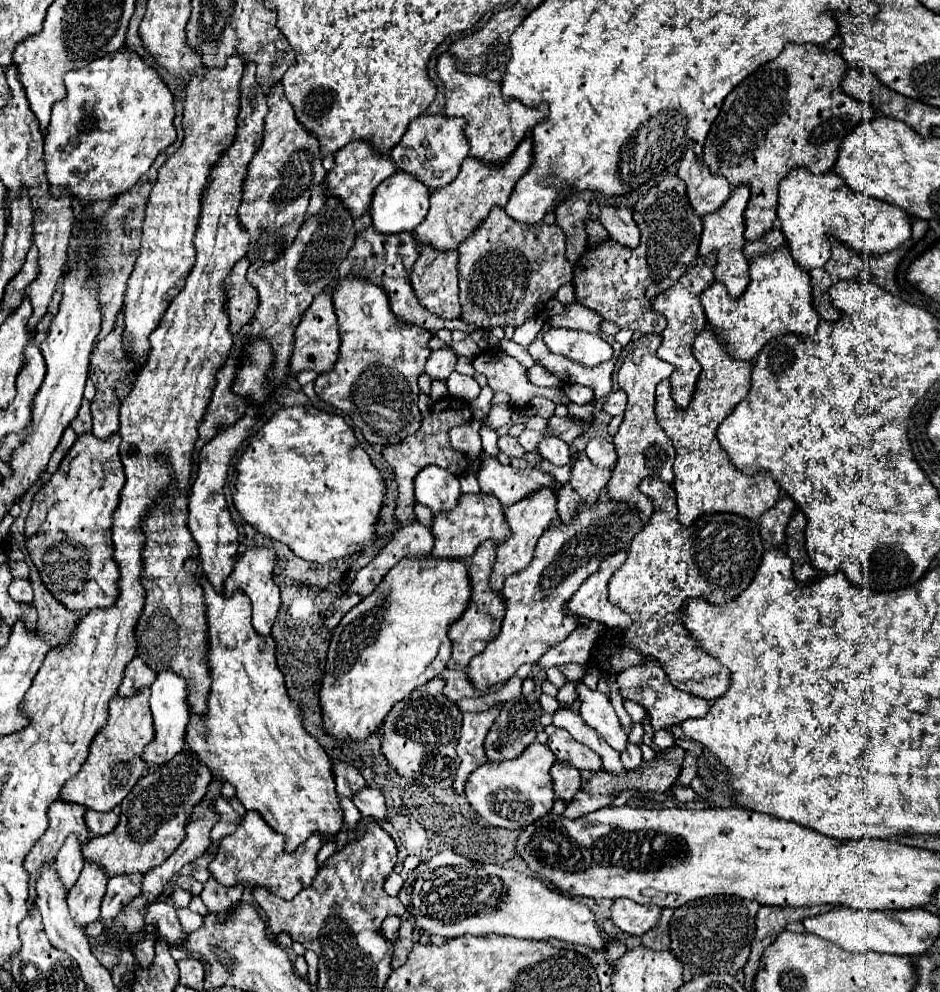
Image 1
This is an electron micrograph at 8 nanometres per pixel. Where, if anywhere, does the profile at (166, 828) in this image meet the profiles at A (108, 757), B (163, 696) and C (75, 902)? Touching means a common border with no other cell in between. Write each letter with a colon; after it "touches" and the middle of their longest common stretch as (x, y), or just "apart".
A: touches (132, 788)
B: touches (164, 762)
C: touches (98, 867)

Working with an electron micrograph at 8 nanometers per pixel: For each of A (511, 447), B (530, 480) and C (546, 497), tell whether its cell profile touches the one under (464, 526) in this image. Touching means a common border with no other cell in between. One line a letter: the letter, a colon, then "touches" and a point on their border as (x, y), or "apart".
A: apart
B: touches (494, 496)
C: touches (507, 524)

